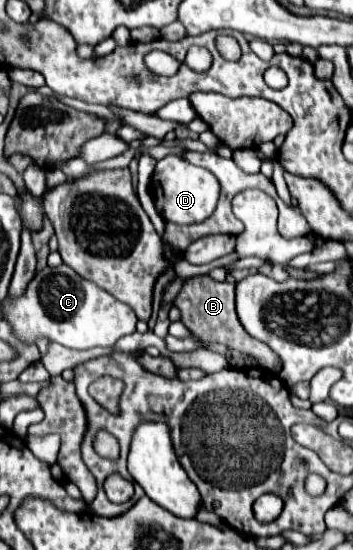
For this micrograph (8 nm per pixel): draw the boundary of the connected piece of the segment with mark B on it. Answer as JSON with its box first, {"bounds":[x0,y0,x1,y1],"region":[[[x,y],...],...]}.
{"bounds":[174,275,278,369],"region":[[[200,275],[200,277],[192,277],[182,291],[178,293],[176,301],[174,301],[180,311],[182,311],[182,323],[204,343],[222,343],[228,345],[232,349],[238,349],[242,353],[248,353],[252,357],[258,359],[260,367],[268,369],[274,367],[278,363],[278,355],[266,345],[260,343],[258,339],[252,339],[244,327],[240,325],[236,311],[234,311],[234,283],[218,283],[214,281],[210,275]]]}

